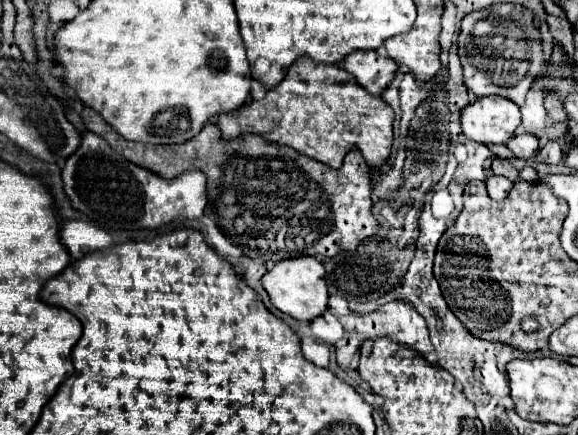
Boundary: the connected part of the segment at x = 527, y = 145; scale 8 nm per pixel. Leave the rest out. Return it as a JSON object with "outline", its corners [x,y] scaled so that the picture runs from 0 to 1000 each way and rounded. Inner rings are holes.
{"outline":[[[893,301],[893,310],[875,329],[875,338],[900,366],[917,366],[931,352],[931,315],[910,301]]]}

